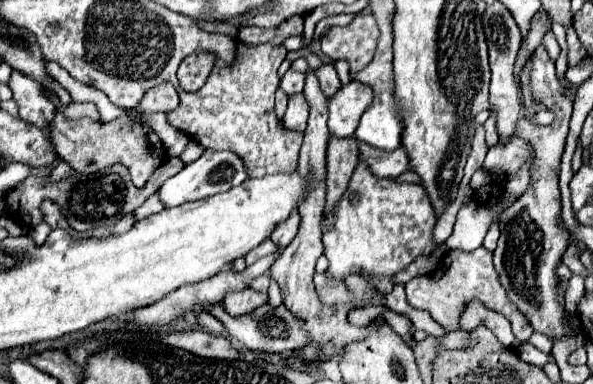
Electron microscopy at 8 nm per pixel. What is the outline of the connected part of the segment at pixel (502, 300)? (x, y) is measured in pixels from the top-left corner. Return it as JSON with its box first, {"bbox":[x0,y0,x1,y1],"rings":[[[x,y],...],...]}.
{"bbox":[406,246,534,342],"rings":[[[482,246],[472,252],[450,250],[432,274],[416,276],[414,280],[410,280],[406,284],[406,296],[414,308],[430,312],[430,316],[450,332],[460,330],[460,314],[464,312],[466,304],[472,300],[480,300],[488,310],[496,310],[496,312],[504,314],[510,320],[512,330],[518,340],[526,342],[530,338],[530,334],[534,332],[530,328],[530,322],[522,316],[522,312],[518,308],[514,308],[514,304],[510,304],[510,300],[506,298],[506,290],[500,286],[498,274],[492,266],[492,252],[488,252]]]}

